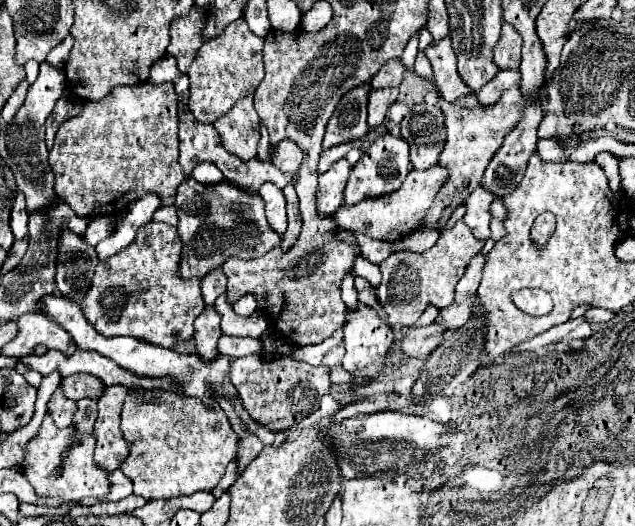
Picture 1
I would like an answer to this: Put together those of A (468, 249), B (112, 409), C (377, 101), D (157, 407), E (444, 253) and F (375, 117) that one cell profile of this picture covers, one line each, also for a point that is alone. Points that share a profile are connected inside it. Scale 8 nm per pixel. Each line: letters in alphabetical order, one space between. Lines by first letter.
A E
B
C F
D

